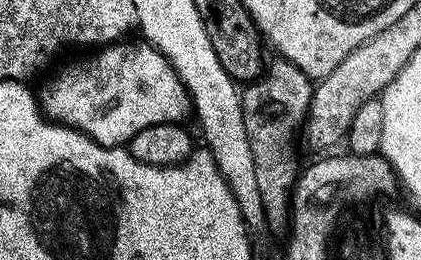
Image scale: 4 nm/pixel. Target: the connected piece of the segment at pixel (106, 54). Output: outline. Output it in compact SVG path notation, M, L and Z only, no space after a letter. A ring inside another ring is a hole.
M119 41L117 43L109 44L94 55L86 64L78 63L75 67L66 67L54 80L51 81L50 87L46 87L40 91L40 106L42 114L47 119L64 127L72 127L76 131L81 131L83 135L86 135L90 139L94 139L100 145L105 147L116 147L119 145L129 144L130 138L136 133L140 133L140 129L148 129L148 125L160 125L161 123L176 123L185 120L185 115L188 116L192 111L192 104L190 95L186 90L185 85L181 81L181 77L174 71L173 66L169 61L157 50L157 48L150 45L146 41L139 41L140 43L130 43L131 41Z

